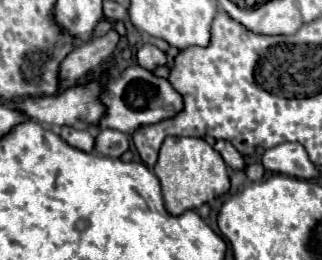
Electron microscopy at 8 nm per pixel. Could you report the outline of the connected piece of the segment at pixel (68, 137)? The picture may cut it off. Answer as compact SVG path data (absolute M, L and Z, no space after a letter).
M62 127L60 129L60 137L64 137L64 141L68 141L68 145L82 149L86 153L94 151L94 133L90 129L84 127Z

